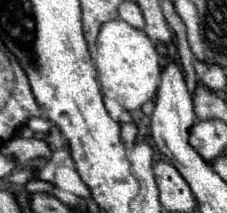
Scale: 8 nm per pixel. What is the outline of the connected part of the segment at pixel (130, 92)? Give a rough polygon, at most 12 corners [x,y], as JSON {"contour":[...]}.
{"contour":[[115,19],[97,35],[105,97],[137,111],[155,99],[159,53]]}

